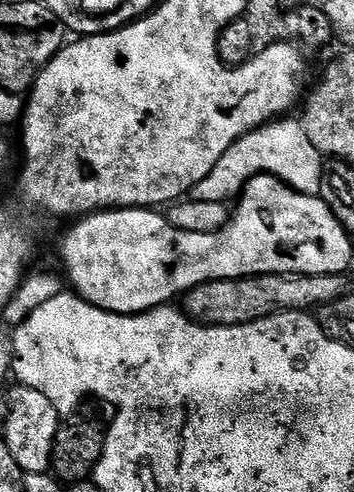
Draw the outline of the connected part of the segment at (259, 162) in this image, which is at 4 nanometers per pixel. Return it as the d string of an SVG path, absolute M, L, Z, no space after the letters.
M276 119L233 143L233 147L229 147L229 151L221 155L217 167L213 167L213 171L209 171L209 175L205 175L201 183L191 188L190 196L197 201L227 203L230 202L230 197L231 200L238 198L249 179L262 173L268 173L270 177L284 181L300 191L318 190L319 175L325 165L324 158L317 151L317 147L309 143L309 135L305 135L302 120L287 120L291 119Z

